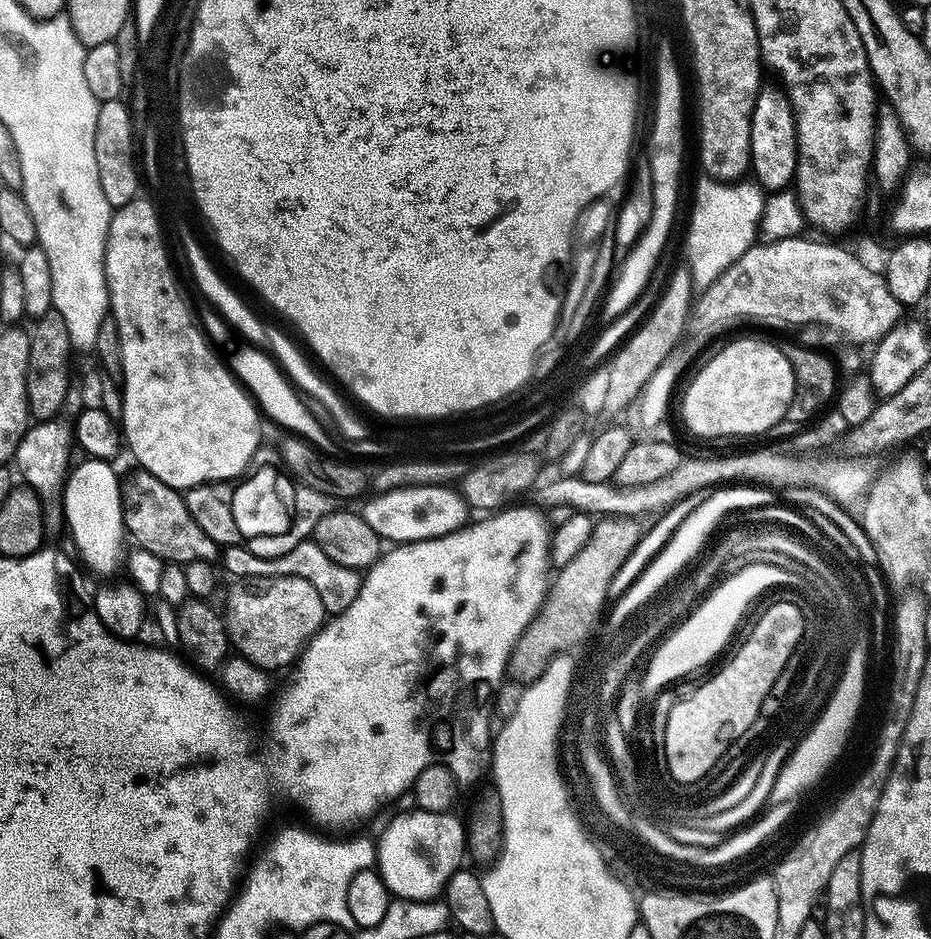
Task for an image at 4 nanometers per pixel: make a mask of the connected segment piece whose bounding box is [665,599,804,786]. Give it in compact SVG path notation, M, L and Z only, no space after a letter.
M791 599L780 600L772 604L756 620L756 625L748 632L748 637L740 644L740 649L709 678L705 684L700 684L685 700L680 700L672 709L667 709L668 721L665 732L666 762L670 774L678 782L695 786L720 759L728 752L728 747L739 736L744 736L752 728L755 720L761 719L763 699L772 693L772 687L782 674L783 667L789 662L795 648L799 646L803 636L803 616L799 606Z

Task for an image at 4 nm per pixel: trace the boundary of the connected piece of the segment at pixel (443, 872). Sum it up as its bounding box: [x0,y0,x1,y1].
[376,809,467,901]

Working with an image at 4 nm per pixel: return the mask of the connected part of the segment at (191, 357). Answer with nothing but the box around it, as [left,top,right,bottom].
[104,198,261,490]

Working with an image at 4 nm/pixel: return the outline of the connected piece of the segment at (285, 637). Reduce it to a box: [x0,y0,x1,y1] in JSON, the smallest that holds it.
[228,576,326,670]

